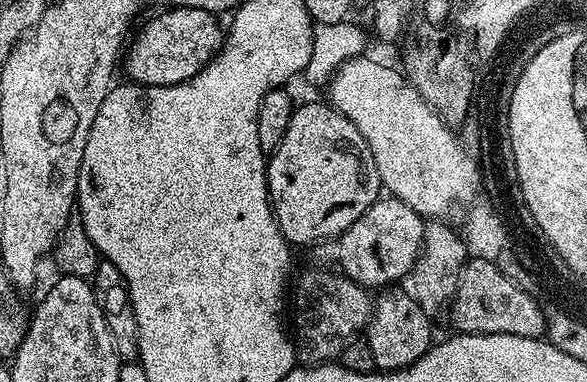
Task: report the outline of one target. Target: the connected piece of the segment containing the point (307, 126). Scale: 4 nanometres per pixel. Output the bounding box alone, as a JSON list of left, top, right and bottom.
[265,101,383,248]

